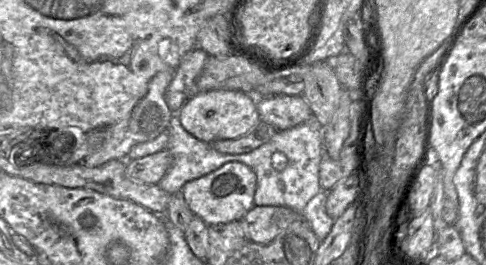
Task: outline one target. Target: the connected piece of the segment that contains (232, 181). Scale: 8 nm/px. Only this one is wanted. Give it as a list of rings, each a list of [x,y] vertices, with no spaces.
[[[228,162],[205,176],[187,182],[182,187],[181,193],[193,214],[199,216],[208,226],[211,226],[241,220],[254,207],[255,190],[256,174],[254,171],[243,163]]]

